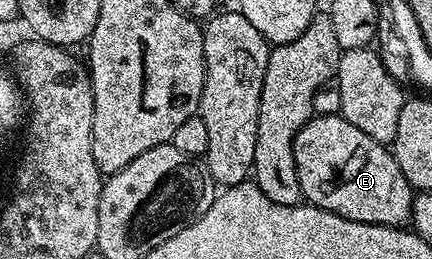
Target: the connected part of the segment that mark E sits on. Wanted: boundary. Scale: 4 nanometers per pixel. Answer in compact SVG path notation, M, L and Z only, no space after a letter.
M319 113L311 118L294 138L294 167L300 176L303 199L309 205L319 206L321 210L339 214L353 222L405 227L414 213L416 191L404 176L404 172L400 172L400 164L396 164L393 153L383 143L360 132L360 128L343 118L341 113L333 113Z

